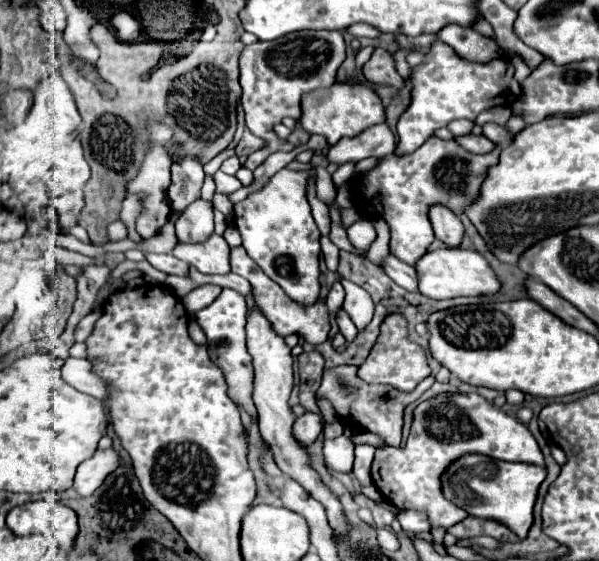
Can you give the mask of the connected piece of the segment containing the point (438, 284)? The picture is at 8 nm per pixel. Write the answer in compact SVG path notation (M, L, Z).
M442 248L424 254L418 264L418 280L420 292L428 298L456 298L456 296L482 296L482 294L496 294L500 290L500 280L496 272L490 268L486 258L474 250L464 248Z

